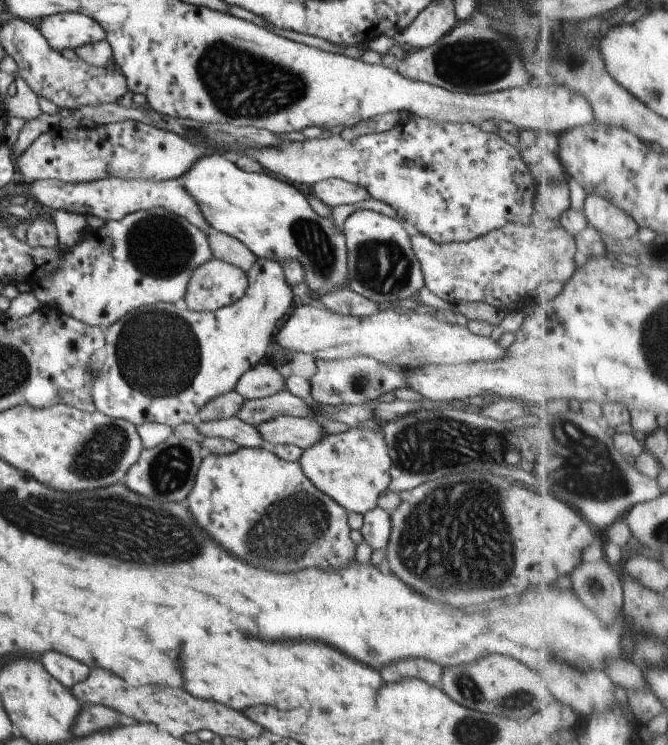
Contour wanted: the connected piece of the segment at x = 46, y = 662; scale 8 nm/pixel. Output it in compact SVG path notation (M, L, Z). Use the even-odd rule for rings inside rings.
M47 652L41 656L41 664L43 668L57 680L61 682L65 688L73 686L75 682L87 678L89 670L85 664L69 658L69 656L63 656L59 652Z

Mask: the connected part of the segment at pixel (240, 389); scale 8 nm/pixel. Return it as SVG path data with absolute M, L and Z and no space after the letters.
M267 364L252 366L244 372L234 388L244 399L262 399L286 390L286 378Z

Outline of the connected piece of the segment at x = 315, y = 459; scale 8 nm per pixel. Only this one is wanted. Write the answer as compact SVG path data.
M370 423L364 428L355 426L340 434L326 434L319 442L302 450L297 461L309 482L347 513L366 513L376 506L379 494L387 489L391 463L379 426Z

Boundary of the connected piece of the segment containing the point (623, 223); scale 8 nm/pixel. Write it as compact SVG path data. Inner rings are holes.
M590 193L584 200L584 213L589 224L601 233L611 235L614 239L625 240L637 234L637 221L624 209L614 205L606 197Z

